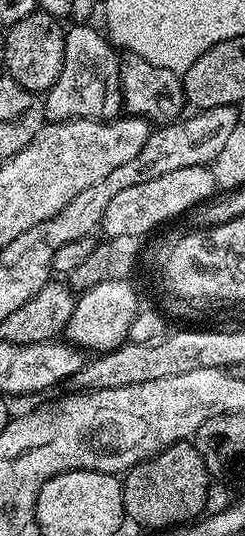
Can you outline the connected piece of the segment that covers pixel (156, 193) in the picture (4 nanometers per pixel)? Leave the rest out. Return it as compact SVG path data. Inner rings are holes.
M207 166L181 168L177 172L157 176L157 180L149 180L146 184L125 188L118 196L113 196L109 204L105 204L105 216L101 223L102 233L107 233L108 239L122 235L143 238L150 230L155 230L158 226L173 221L174 218L182 219L195 205L215 197L216 193L213 172Z

